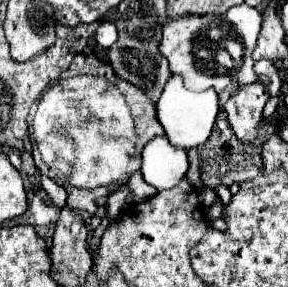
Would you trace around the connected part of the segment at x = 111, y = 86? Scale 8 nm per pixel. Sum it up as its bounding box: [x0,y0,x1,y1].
[27,46,164,213]

